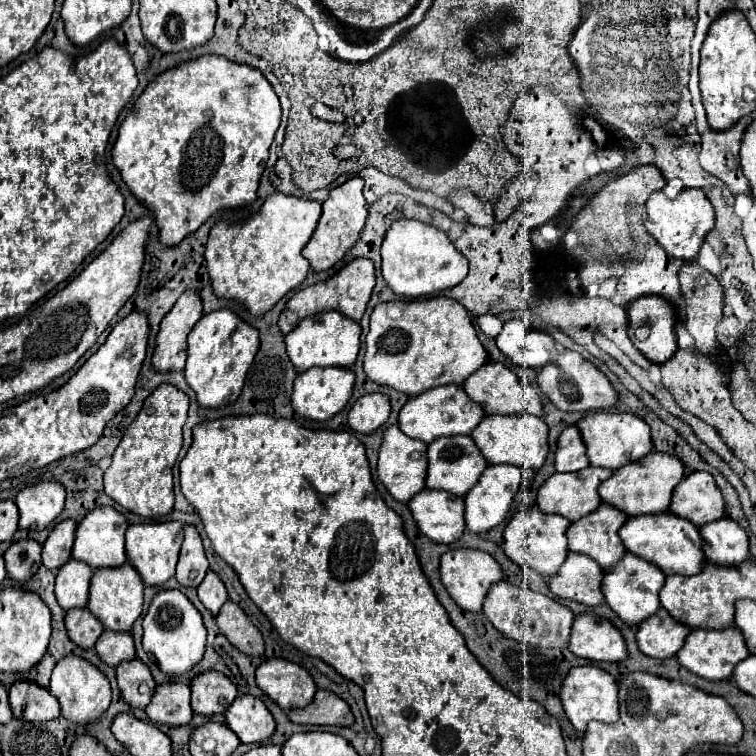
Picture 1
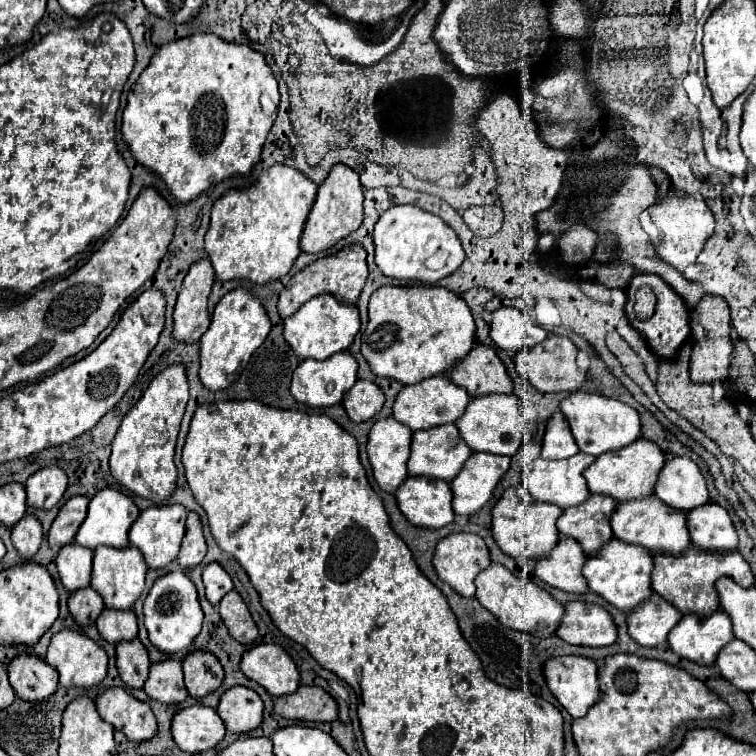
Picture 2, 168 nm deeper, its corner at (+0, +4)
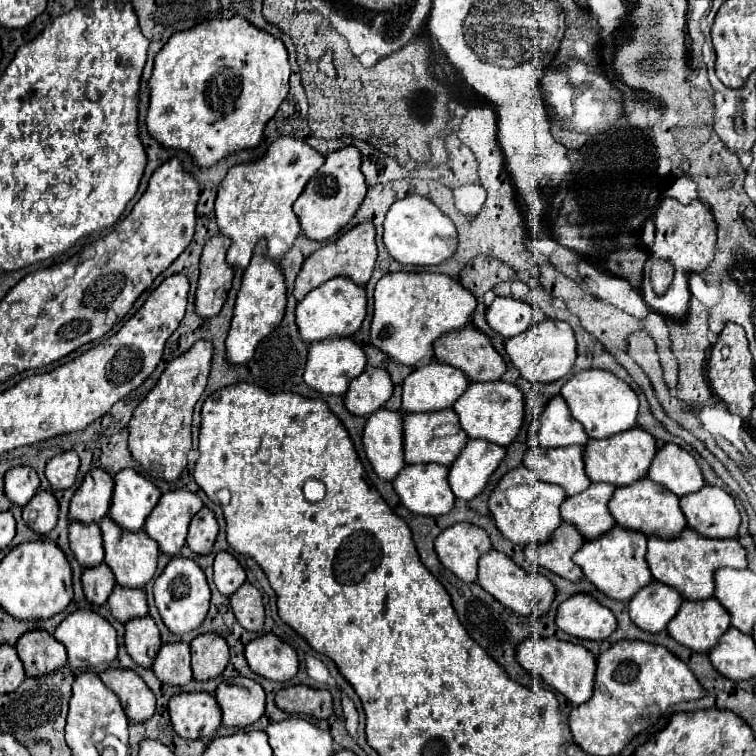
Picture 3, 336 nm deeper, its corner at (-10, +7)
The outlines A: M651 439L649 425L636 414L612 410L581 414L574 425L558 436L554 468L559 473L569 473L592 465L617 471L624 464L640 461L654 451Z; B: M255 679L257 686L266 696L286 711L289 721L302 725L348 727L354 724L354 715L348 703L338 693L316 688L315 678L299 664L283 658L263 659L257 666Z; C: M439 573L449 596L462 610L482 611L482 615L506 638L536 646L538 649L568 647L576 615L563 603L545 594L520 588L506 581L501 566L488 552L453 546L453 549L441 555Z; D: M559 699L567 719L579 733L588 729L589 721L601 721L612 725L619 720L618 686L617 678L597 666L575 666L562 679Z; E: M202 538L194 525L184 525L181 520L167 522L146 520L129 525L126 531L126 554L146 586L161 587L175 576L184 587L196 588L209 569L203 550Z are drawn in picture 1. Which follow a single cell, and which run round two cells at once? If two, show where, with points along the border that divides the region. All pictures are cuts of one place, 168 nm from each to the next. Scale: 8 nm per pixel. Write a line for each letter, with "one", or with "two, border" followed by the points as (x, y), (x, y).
A: two, border (573, 425), (579, 431), (580, 438), (585, 446), (585, 455), (590, 464)
B: two, border (317, 688), (314, 691), (312, 700), (307, 705), (293, 707), (286, 711)
C: two, border (503, 579), (501, 578), (496, 581), (486, 591), (482, 601), (482, 610)
D: one
E: two, border (184, 525), (182, 529), (183, 538), (175, 565), (175, 575)

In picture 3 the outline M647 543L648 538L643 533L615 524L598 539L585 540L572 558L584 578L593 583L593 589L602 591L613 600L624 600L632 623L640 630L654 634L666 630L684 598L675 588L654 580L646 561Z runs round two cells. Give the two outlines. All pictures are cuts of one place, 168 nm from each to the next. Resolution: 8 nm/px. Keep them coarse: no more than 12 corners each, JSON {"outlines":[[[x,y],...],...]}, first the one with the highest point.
{"outlines":[[[615,524],[572,558],[593,589],[627,603],[654,580],[648,538]],[[653,580],[628,600],[640,630],[666,630],[683,600]]]}

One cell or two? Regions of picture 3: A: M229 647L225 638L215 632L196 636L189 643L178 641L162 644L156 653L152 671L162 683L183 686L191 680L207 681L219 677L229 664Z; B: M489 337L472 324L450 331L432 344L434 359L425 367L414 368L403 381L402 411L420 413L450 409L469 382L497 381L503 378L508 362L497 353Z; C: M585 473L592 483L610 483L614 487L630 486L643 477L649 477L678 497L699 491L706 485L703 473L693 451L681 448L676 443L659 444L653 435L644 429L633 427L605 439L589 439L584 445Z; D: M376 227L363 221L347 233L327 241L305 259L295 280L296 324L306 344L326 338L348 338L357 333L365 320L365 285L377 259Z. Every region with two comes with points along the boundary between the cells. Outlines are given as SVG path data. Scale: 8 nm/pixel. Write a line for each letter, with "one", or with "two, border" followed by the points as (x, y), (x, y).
A: two, border (189, 643), (189, 658), (193, 679)
B: two, border (433, 359), (455, 366), (470, 381)
C: two, border (659, 444), (648, 466), (646, 475)
D: two, border (363, 286), (348, 276), (333, 276), (315, 286), (297, 301)

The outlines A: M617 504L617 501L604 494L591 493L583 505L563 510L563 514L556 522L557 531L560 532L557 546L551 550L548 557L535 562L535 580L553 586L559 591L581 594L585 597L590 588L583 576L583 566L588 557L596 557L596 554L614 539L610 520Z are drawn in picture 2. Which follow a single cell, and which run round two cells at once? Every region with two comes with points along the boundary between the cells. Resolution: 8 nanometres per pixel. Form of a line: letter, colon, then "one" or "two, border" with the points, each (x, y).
A: two, border (560, 535), (572, 537), (588, 556)

